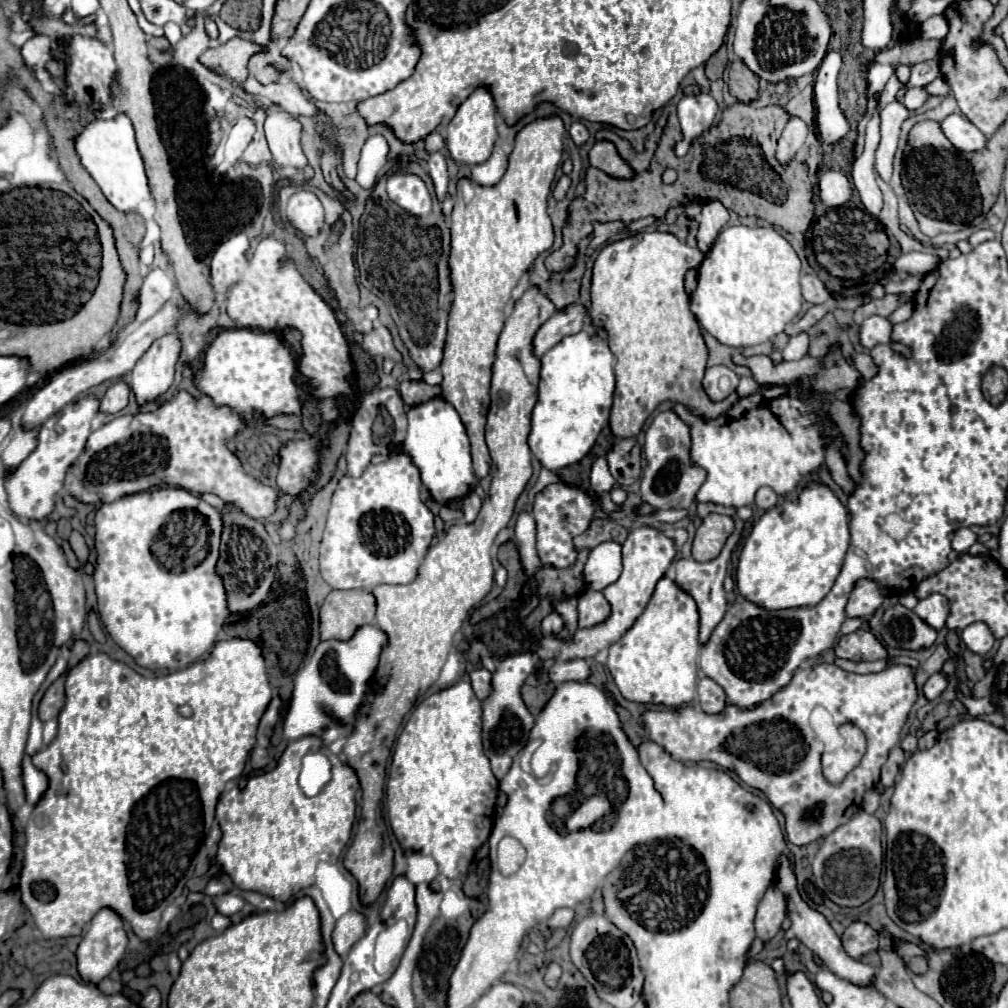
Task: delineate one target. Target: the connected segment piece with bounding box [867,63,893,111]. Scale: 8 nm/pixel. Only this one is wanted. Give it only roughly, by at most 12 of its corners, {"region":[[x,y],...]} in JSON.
{"region":[[871,65],[869,111],[875,107],[873,93],[881,91],[893,75],[893,65]]}

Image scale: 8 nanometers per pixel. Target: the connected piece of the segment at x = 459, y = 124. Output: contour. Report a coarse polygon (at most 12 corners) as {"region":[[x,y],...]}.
{"region":[[481,87],[447,125],[451,159],[479,165],[497,141],[495,103]]}

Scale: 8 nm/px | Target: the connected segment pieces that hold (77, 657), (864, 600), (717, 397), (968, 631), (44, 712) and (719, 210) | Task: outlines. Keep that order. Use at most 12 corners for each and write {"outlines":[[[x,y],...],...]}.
{"outlines":[[[75,641],[69,665],[79,663],[89,653],[89,643]],[[857,581],[847,617],[871,617],[883,603],[879,585]],[[723,365],[709,367],[701,381],[713,401],[735,393],[737,375]],[[985,623],[963,629],[965,645],[985,655],[995,637]],[[65,677],[43,695],[39,719],[55,719],[65,705]],[[719,201],[701,209],[697,247],[707,253],[729,211]]]}

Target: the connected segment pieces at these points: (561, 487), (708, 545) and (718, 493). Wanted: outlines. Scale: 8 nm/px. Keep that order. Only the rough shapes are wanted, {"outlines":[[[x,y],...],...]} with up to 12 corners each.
{"outlines":[[[551,483],[535,495],[537,555],[575,563],[573,537],[595,513],[593,493]],[[727,515],[703,517],[693,559],[715,559],[735,523]],[[761,387],[691,425],[705,503],[795,499],[825,461],[823,403]]]}

